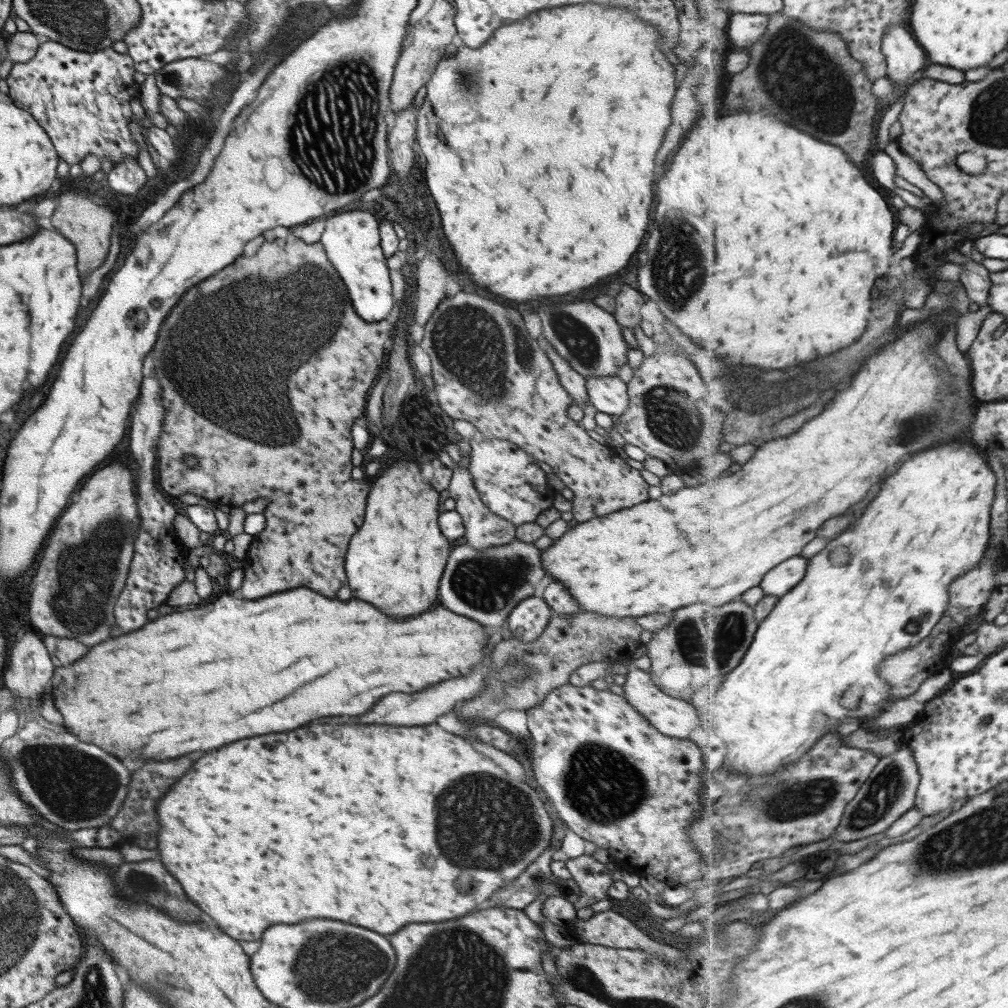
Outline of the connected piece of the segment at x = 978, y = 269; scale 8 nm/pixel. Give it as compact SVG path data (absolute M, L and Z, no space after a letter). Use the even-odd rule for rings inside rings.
M972 258L964 264L960 264L960 266L964 270L960 280L967 287L970 307L991 307L992 272L982 263L975 262Z

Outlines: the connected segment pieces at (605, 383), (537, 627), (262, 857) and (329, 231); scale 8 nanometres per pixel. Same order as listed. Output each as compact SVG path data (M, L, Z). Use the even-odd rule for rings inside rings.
M618 376L586 378L588 398L598 412L620 416L628 408L627 383Z
M532 595L522 599L508 615L506 635L532 642L542 634L551 616L551 608L544 598Z
M306 724L302 728L244 738L196 760L190 770L164 794L155 808L158 814L158 850L162 864L184 888L186 896L212 916L218 926L238 940L260 940L270 924L296 924L308 918L330 918L356 926L366 926L378 934L394 934L408 922L442 922L472 912L492 898L492 894L520 876L520 873L550 848L552 819L540 795L528 784L512 780L510 774L483 753L476 752L466 739L444 732L436 724L428 726L384 726L384 724Z
M370 212L336 214L326 220L320 242L347 286L356 315L369 323L386 319L394 309L394 298L387 258L380 247L379 223L374 216Z

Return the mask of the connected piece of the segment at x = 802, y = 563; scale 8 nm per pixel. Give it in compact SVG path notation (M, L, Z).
M804 555L791 558L778 565L762 582L766 596L786 596L808 576L810 559Z

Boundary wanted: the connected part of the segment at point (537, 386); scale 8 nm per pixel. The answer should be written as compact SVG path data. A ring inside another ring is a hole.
M458 292L450 298L444 296L424 328L417 331L416 342L431 358L434 391L442 410L452 418L472 422L490 439L510 441L535 459L549 464L574 493L571 512L578 522L628 509L649 499L649 485L640 471L626 463L614 448L592 439L580 423L569 417L568 407L576 402L560 384L551 360L538 341L528 336L524 320L516 310L466 292Z

